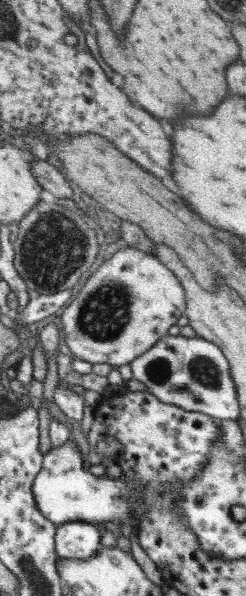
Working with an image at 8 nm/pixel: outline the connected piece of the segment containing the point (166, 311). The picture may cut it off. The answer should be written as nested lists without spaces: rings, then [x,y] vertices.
[[[127,247],[120,249],[112,254],[112,257],[107,260],[101,260],[97,266],[92,270],[92,275],[82,281],[81,288],[78,289],[78,293],[75,297],[64,307],[63,314],[60,317],[61,334],[64,335],[64,342],[66,343],[66,351],[72,356],[81,359],[85,362],[92,364],[109,364],[110,366],[116,365],[131,365],[132,361],[137,360],[138,357],[149,352],[150,349],[154,348],[154,345],[158,344],[164,337],[168,336],[168,331],[178,324],[179,319],[185,315],[187,310],[187,295],[185,286],[178,279],[177,274],[173,272],[163,262],[154,254],[144,253],[140,249],[134,249],[132,247]]]

